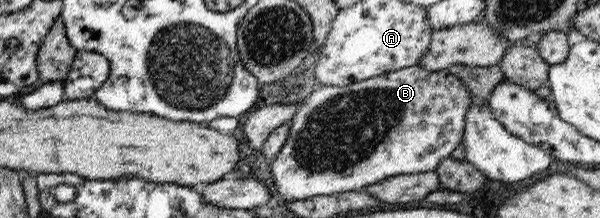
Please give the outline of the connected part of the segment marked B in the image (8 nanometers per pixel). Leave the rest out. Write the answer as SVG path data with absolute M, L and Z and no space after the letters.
M420 65L390 71L389 73L384 73L383 75L369 78L362 82L349 84L348 86L321 86L319 89L312 91L298 106L293 116L292 125L289 127L288 138L286 138L282 150L279 150L276 158L268 161L274 187L282 199L290 202L313 198L313 196L320 194L332 195L346 191L360 191L364 186L370 186L370 184L374 184L378 180L384 180L384 178L390 178L390 176L418 174L434 170L434 168L437 168L438 162L450 157L462 142L466 110L468 110L468 104L470 104L470 95L468 95L468 89L466 88L467 86L456 76L449 73L448 69L440 72L430 72L422 69Z

